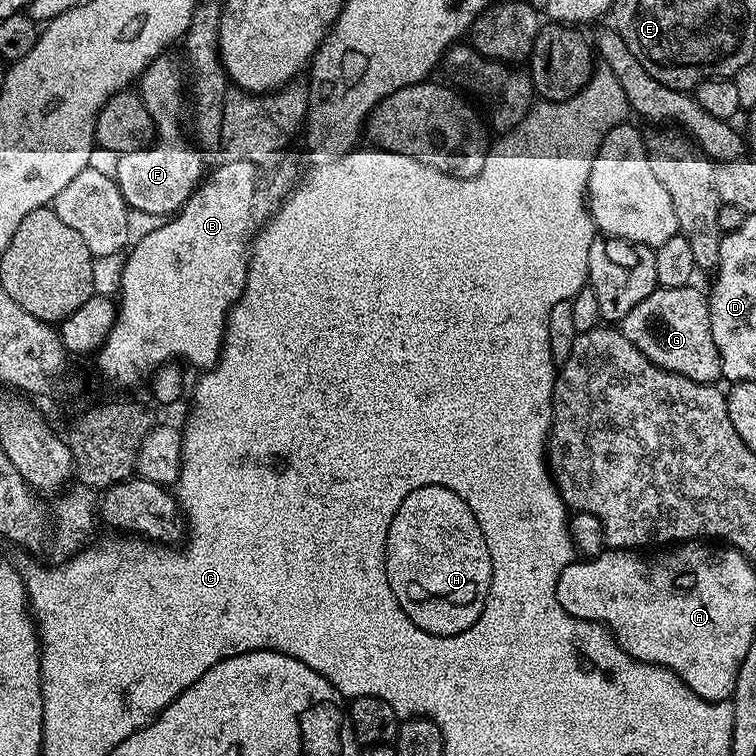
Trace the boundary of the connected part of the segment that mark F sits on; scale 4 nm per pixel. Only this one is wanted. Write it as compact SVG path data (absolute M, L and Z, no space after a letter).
M161 54L138 77L139 84L138 93L152 119L154 139L143 148L121 155L114 179L131 211L168 218L179 212L200 186L206 175L205 157L186 135L185 125L184 128L180 125L180 111L186 108L186 76L181 61L179 64L168 54Z

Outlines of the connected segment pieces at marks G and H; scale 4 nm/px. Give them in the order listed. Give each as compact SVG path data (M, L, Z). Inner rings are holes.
M657 286L650 298L642 298L618 327L634 346L662 370L682 374L694 382L716 384L721 379L720 355L710 334L708 297L696 286L662 288Z
M472 512L469 516L436 516L436 532L388 532L384 547L384 565L386 566L386 578L394 585L392 593L398 606L402 606L402 610L408 613L410 622L414 622L414 626L422 630L440 634L445 631L444 624L453 624L451 626L453 629L463 630L469 624L474 623L482 612L488 612L488 600L492 600L492 584L496 584L496 571L494 562L490 558L490 550L486 546L486 538L478 526L478 518L474 518Z

